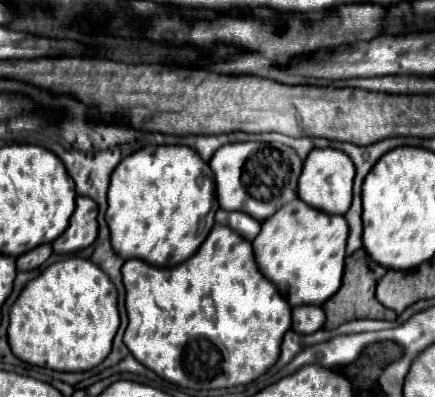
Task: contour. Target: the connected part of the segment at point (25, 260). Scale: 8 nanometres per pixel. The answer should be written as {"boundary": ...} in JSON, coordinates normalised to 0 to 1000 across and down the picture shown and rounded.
{"boundary":[[[92,617],[55,642],[46,642],[37,652],[37,668],[41,668],[41,683],[69,683],[69,678],[83,678],[92,673],[120,637],[120,617]]]}

